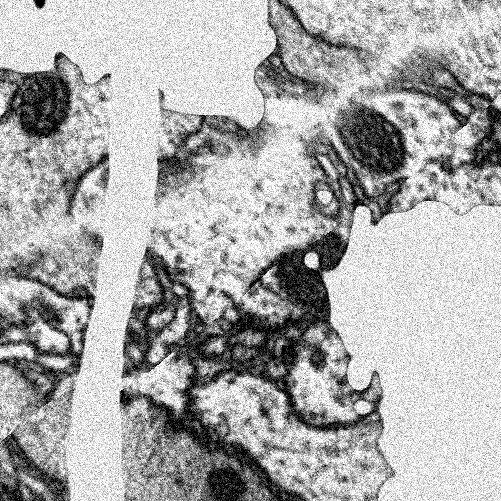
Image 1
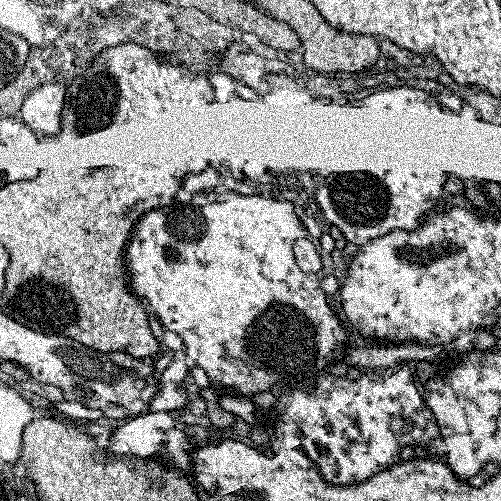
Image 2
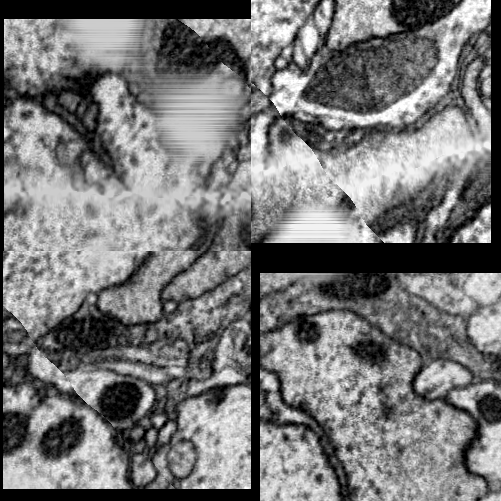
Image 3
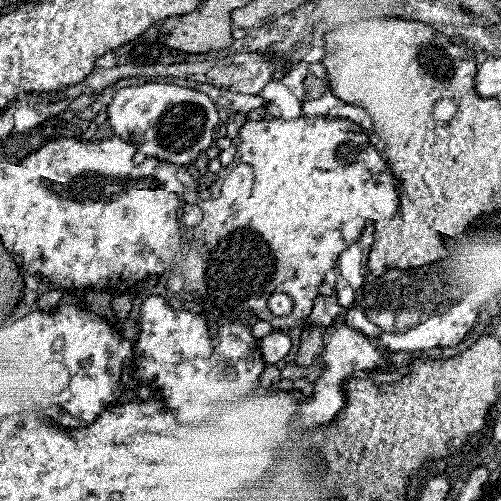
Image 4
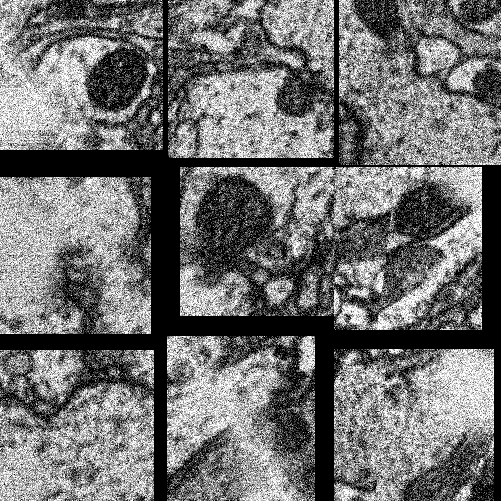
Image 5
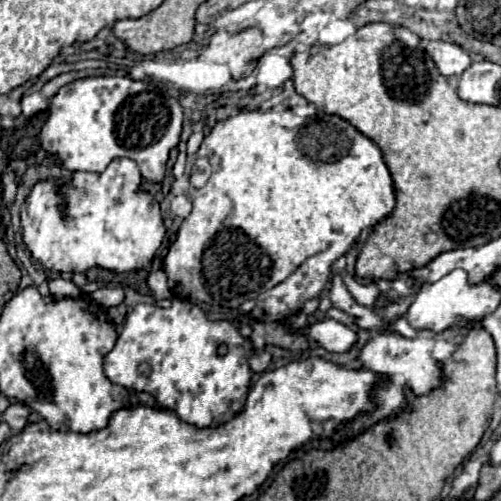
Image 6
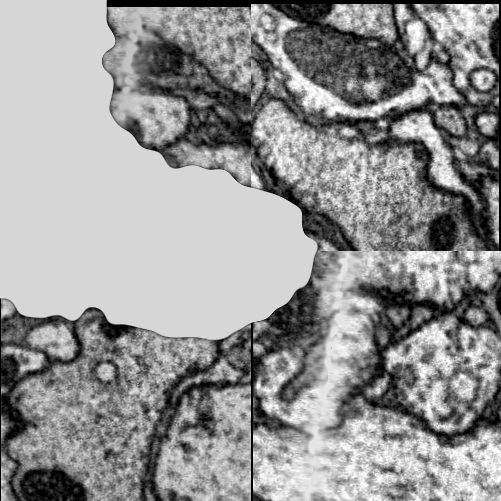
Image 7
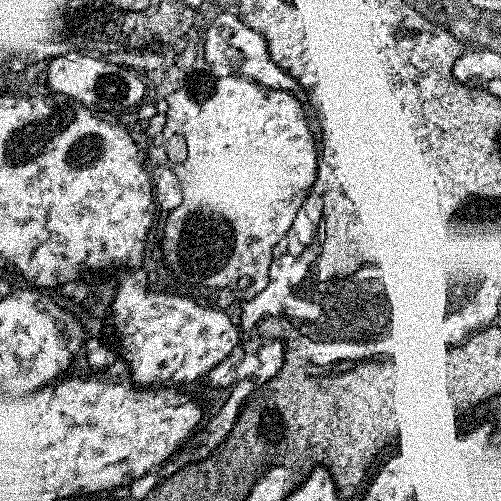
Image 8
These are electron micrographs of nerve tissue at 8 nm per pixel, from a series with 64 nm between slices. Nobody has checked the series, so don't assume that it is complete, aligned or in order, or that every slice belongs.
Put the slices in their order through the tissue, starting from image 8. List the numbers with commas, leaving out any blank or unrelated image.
8, 3, 7, 4, 5, 2, 1, 6

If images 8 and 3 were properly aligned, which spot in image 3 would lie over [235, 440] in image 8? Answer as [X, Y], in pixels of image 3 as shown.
[217, 243]

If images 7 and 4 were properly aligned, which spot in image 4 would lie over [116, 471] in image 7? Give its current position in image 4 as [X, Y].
[430, 207]

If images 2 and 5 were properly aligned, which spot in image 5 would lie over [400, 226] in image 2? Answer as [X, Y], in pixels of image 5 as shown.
[80, 121]

